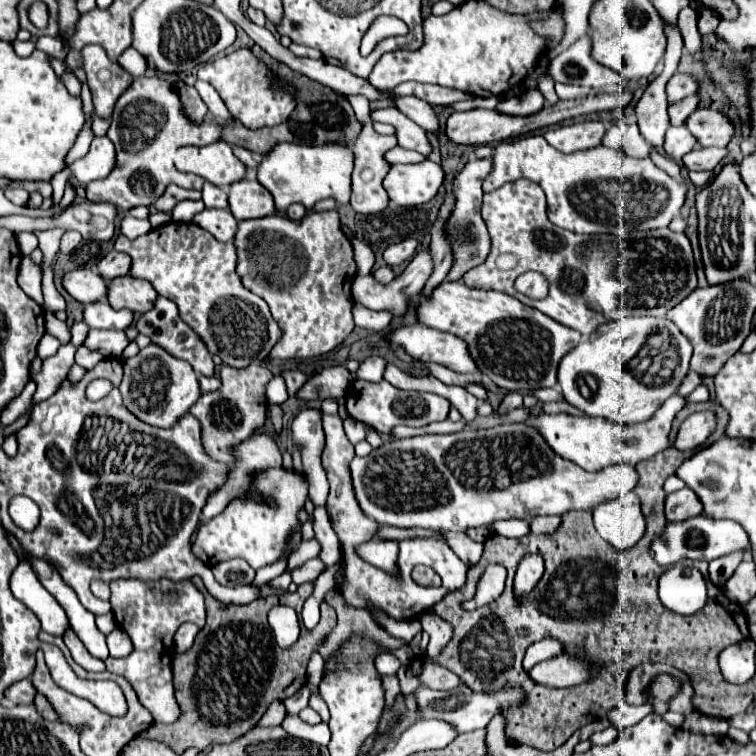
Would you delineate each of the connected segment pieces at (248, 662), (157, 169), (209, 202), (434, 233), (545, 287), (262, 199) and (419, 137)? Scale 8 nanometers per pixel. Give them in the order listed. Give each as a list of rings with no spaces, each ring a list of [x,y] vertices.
[[[305,582],[293,594],[271,594],[247,606],[223,606],[207,592],[207,624],[199,630],[187,652],[173,656],[175,698],[179,700],[181,716],[167,726],[151,724],[149,732],[143,732],[141,736],[165,742],[177,754],[183,754],[191,746],[205,750],[211,744],[229,744],[249,732],[273,700],[293,696],[305,684],[309,656],[335,628],[337,614],[329,604],[321,604],[323,622],[319,622],[313,632],[301,630],[299,640],[287,652],[281,652],[277,646],[267,614],[277,604],[303,608],[303,602],[311,596],[311,592],[313,584]]]
[[[139,76],[117,100],[117,108],[113,112],[113,120],[107,132],[107,138],[115,144],[115,150],[117,150],[115,168],[109,172],[109,176],[87,184],[87,200],[109,202],[109,204],[117,204],[121,210],[131,210],[135,206],[151,206],[153,200],[157,200],[169,184],[177,184],[181,188],[191,188],[191,190],[201,190],[203,180],[199,176],[181,174],[177,168],[173,168],[173,150],[181,146],[207,146],[207,144],[217,142],[217,136],[221,136],[221,128],[217,128],[217,120],[205,122],[201,126],[193,126],[181,114],[181,102],[173,84],[169,84],[167,80],[159,76]]]
[[[205,182],[203,202],[205,202],[205,208],[227,208],[227,190]]]
[[[451,196],[441,208],[439,208],[439,216],[433,224],[433,230],[431,230],[431,254],[433,254],[433,260],[435,260],[435,270],[431,274],[431,278],[427,280],[425,288],[423,288],[423,294],[429,294],[437,284],[441,284],[451,266],[453,266],[453,250],[449,248],[451,242],[447,240],[447,234],[445,234],[445,224],[453,212],[453,206],[455,206],[455,198]]]
[[[529,272],[525,282],[517,282],[517,290],[529,298],[545,298],[549,294],[549,282],[541,272]]]
[[[239,180],[229,188],[229,210],[241,222],[269,216],[275,212],[275,206],[273,196],[257,180]]]
[[[377,108],[377,110],[371,110],[371,120],[395,126],[397,140],[399,140],[401,148],[415,150],[415,152],[419,152],[423,156],[427,156],[431,152],[431,144],[429,144],[429,140],[425,136],[425,130],[419,128],[413,120],[409,120],[397,108]]]

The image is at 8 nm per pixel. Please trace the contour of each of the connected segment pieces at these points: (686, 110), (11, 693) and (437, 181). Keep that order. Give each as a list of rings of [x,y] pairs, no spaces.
[[[693,94],[693,96],[669,106],[669,124],[671,126],[681,126],[685,122],[685,118],[697,108],[697,100],[699,100],[697,94]]]
[[[29,678],[21,680],[21,682],[15,682],[11,684],[7,690],[5,690],[5,698],[11,702],[11,704],[31,704],[33,702],[33,696],[35,696],[35,688],[31,686]]]
[[[429,158],[419,164],[395,164],[385,176],[385,190],[395,206],[409,208],[429,202],[443,184],[443,168]]]

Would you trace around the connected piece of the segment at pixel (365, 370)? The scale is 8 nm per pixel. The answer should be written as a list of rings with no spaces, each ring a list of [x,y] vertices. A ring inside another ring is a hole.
[[[369,356],[365,362],[361,362],[357,370],[357,378],[369,380],[369,382],[379,382],[383,380],[383,370],[385,370],[385,360],[379,356]]]

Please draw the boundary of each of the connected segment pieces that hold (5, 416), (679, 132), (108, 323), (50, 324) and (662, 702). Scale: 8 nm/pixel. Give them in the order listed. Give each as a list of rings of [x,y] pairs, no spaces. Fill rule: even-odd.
[[[31,380],[25,386],[25,390],[15,400],[12,400],[1,413],[1,422],[3,422],[3,425],[10,425],[11,422],[15,422],[17,418],[21,418],[23,414],[27,414],[31,410],[31,406],[33,406],[33,394],[35,394],[35,382]]]
[[[685,126],[681,128],[669,128],[663,140],[663,152],[673,158],[675,162],[681,162],[681,158],[695,146],[697,142],[693,140],[693,136],[689,134],[689,130]]]
[[[97,300],[83,306],[83,320],[89,328],[125,330],[133,322],[133,312],[113,310],[107,300]]]
[[[53,314],[45,316],[45,328],[47,328],[49,334],[53,334],[55,338],[59,338],[61,344],[69,342],[69,328],[67,328],[67,324],[61,322],[61,320],[57,320]]]
[[[661,674],[659,678],[655,678],[655,682],[649,686],[649,702],[655,706],[655,712],[657,714],[663,714],[667,712],[667,702],[677,694],[677,680],[667,676],[667,674]]]

